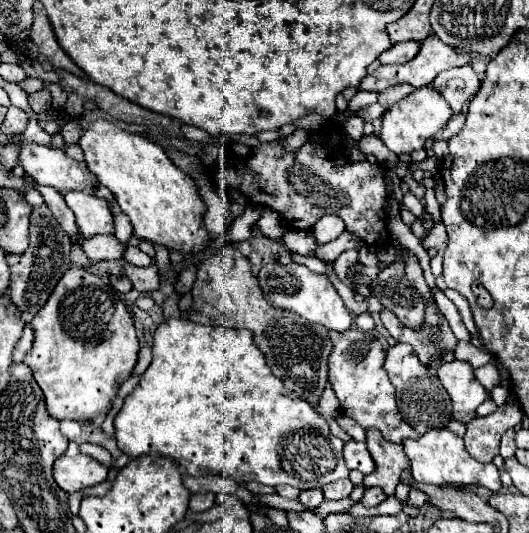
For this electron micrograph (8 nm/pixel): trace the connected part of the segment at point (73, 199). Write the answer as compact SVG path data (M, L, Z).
M68 192L66 196L68 208L76 216L76 226L82 238L92 238L98 234L112 234L114 222L110 206L104 198L96 198L90 192Z

